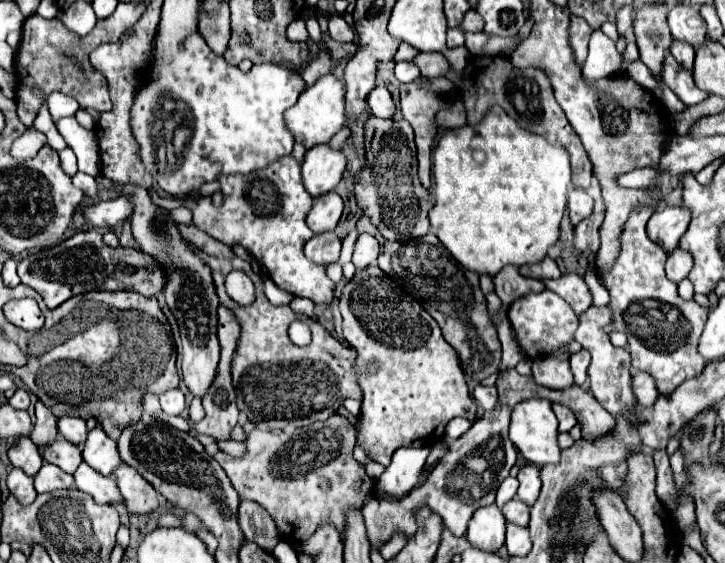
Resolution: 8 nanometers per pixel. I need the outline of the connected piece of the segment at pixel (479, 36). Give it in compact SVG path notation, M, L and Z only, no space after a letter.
M466 32L465 46L470 50L471 55L497 56L508 50L511 54L514 48L519 45L521 39L518 36L508 38L499 36L490 36L485 32Z

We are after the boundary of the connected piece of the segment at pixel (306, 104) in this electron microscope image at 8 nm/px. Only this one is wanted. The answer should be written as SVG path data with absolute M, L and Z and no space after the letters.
M332 74L320 76L312 88L300 94L296 106L284 112L286 128L292 132L294 140L300 142L306 150L318 144L326 144L344 126L344 120L346 120L344 118L344 84Z

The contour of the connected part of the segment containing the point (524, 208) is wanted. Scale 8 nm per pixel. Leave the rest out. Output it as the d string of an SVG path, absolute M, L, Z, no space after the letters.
M492 108L484 122L448 130L432 156L436 204L430 210L430 222L440 242L468 270L494 276L504 266L524 266L540 262L548 246L558 242L560 220L570 188L570 160L560 146L548 144L542 136L526 132L506 116L502 108Z

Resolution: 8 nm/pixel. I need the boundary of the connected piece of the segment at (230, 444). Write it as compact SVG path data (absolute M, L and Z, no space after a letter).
M234 440L220 441L218 447L221 451L233 457L241 457L246 453L245 444Z

